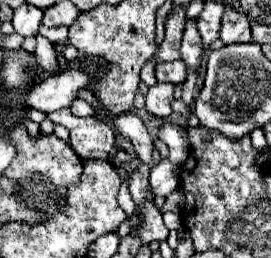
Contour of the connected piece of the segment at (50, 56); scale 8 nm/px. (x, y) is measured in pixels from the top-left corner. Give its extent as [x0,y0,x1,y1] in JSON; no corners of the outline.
[34,36,58,74]

